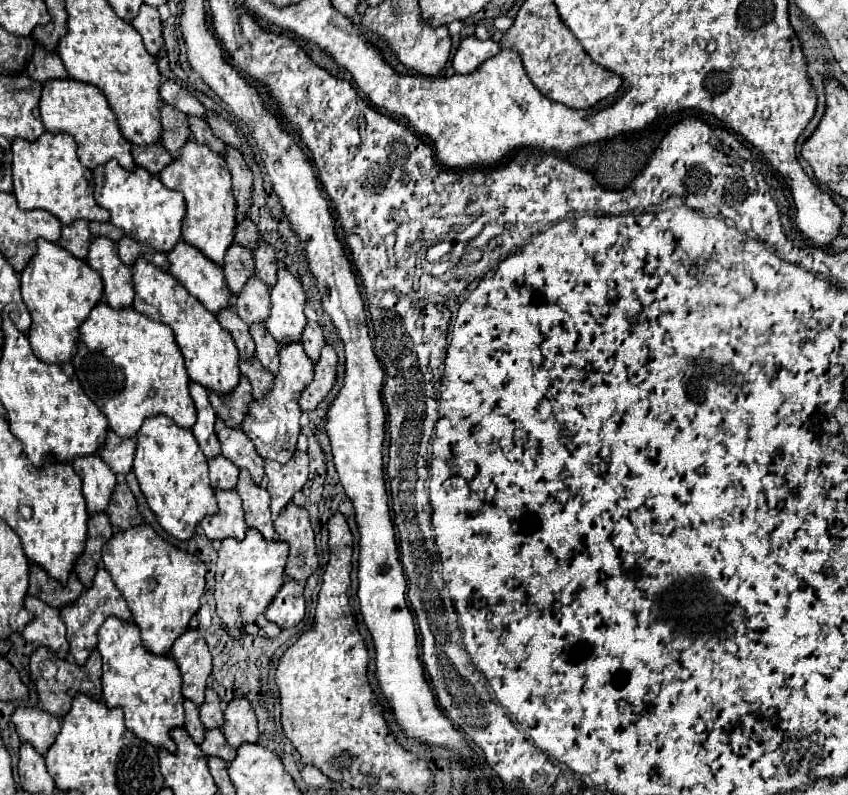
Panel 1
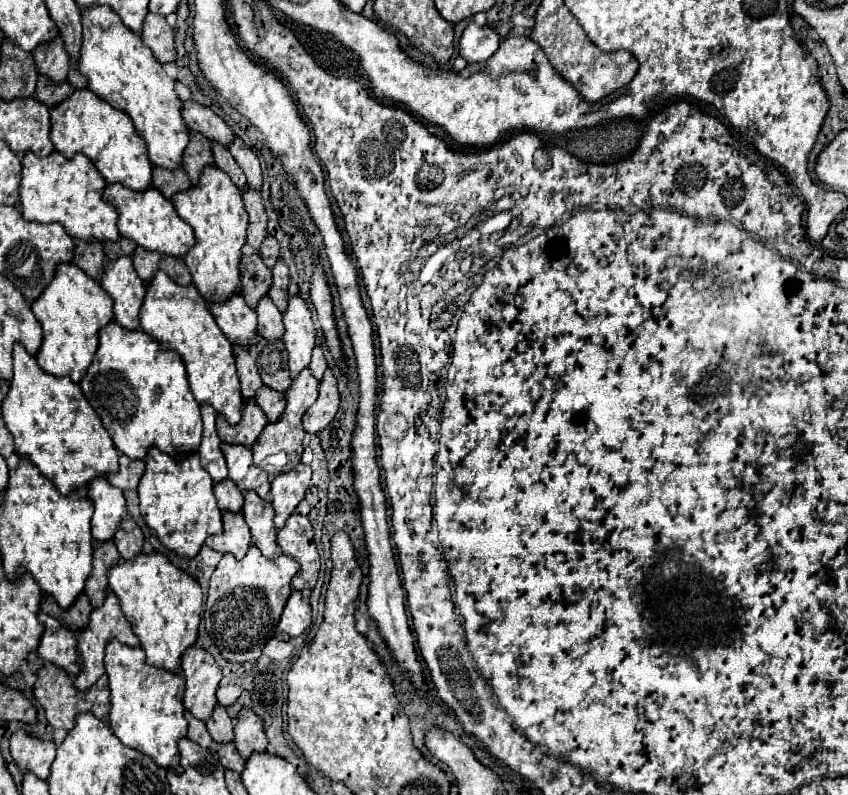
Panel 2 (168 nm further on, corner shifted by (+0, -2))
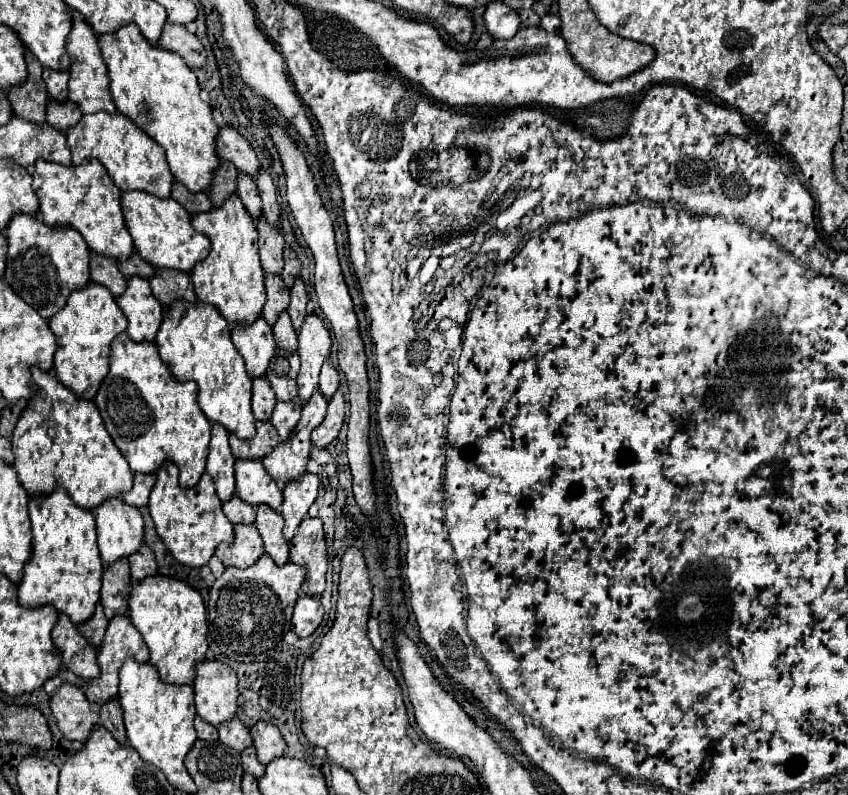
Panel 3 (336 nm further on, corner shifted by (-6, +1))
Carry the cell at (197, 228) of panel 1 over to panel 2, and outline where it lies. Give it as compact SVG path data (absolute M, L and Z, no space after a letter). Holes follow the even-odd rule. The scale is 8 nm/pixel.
M217 166L203 170L199 186L173 196L173 206L197 238L197 244L185 256L185 264L193 276L193 284L207 302L225 302L241 292L239 262L241 248L247 240L247 210L239 188Z

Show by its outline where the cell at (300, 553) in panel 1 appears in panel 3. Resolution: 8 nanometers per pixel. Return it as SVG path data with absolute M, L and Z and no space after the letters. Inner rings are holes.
M305 517L289 543L289 561L307 569L301 585L305 595L321 595L327 573L327 547L323 527L317 517Z

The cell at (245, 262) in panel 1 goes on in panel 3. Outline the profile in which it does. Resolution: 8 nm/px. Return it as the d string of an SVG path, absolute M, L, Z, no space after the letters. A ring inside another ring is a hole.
M267 275L265 277L265 291L267 291L267 301L263 305L263 319L273 325L277 321L277 315L287 309L289 301L289 291L279 275Z

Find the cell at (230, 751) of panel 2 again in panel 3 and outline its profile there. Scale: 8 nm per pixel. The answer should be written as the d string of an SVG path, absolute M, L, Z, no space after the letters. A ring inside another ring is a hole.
M247 747L247 749L241 751L241 765L243 765L243 769L245 769L247 773L251 773L253 777L261 777L261 775L263 775L263 769L265 769L265 765L257 761L253 747Z

